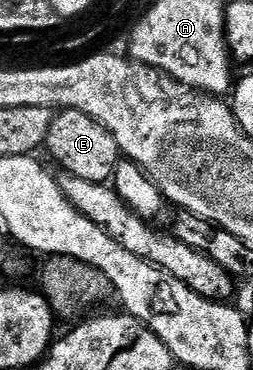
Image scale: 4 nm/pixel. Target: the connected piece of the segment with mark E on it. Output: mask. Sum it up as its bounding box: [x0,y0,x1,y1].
[45,108,121,184]

